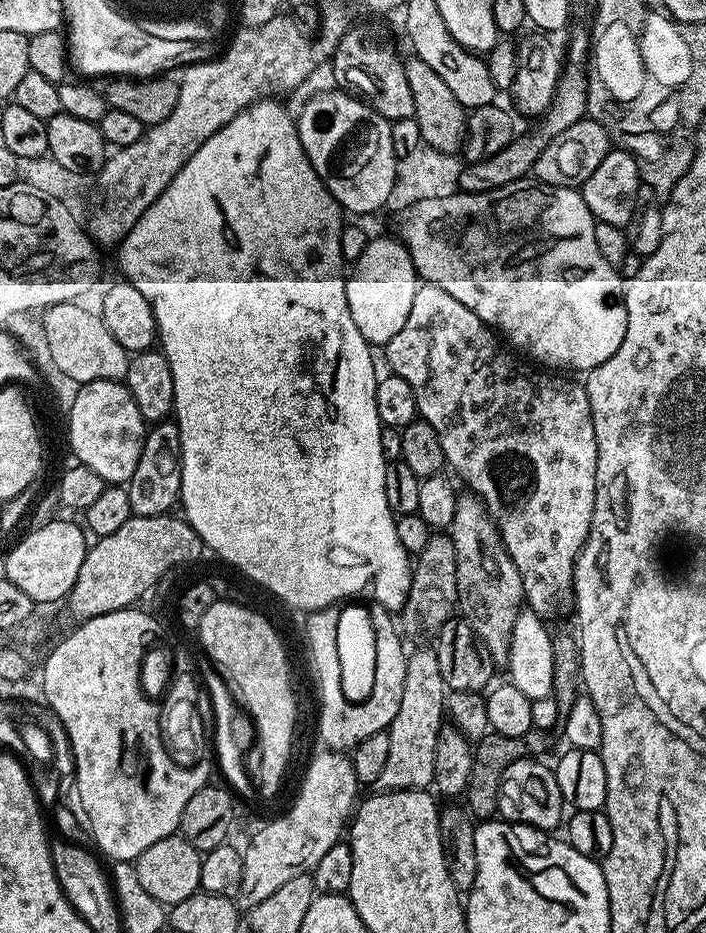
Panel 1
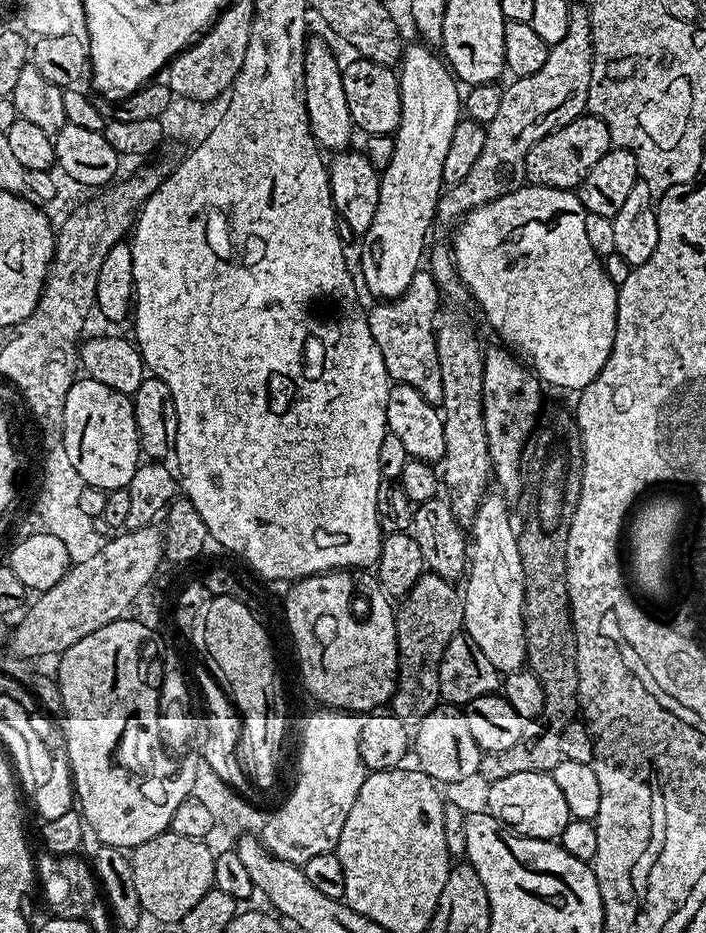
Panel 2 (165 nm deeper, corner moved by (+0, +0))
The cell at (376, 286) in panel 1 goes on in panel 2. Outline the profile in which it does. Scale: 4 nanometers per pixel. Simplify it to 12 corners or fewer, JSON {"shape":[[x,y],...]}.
{"shape":[[431,47],[398,65],[402,114],[360,272],[381,301],[425,259],[462,88]]}

